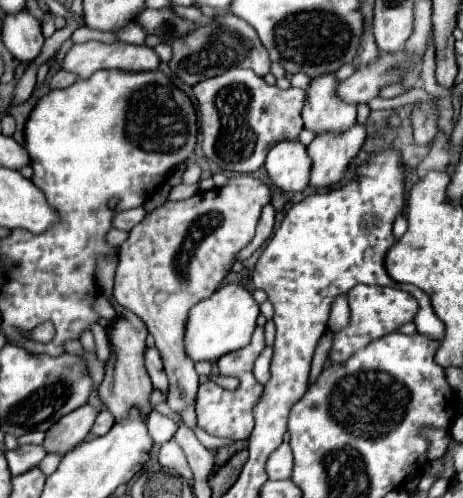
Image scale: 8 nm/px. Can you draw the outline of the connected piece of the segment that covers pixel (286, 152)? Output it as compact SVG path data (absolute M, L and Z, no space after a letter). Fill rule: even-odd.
M284 141L270 149L266 157L266 173L282 193L296 193L308 185L310 157L298 141Z

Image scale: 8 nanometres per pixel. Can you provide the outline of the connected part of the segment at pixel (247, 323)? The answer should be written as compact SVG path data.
M230 283L214 291L212 297L200 301L194 305L194 309L188 313L186 329L184 329L184 349L188 351L188 357L198 361L216 363L222 355L232 353L248 345L254 329L256 329L256 317L260 315L260 309L248 289L244 289L238 283Z

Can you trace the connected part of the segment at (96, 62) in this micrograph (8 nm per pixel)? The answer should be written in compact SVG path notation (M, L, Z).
M88 41L82 45L74 45L64 61L62 69L76 73L80 79L88 79L92 73L100 69L118 69L118 71L156 71L160 65L154 49L146 45L130 45L130 43L100 43Z

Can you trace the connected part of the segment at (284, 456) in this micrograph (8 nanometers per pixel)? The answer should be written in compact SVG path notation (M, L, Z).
M282 443L266 461L266 475L268 479L290 479L292 473L292 449L288 443Z

